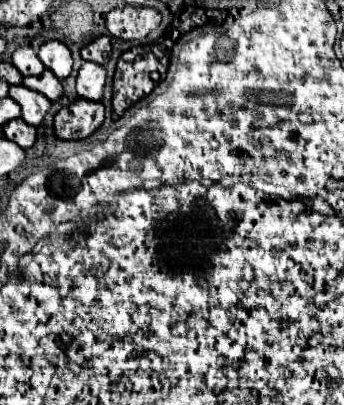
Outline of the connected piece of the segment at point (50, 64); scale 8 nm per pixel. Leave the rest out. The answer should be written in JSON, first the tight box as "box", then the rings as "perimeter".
{"box":[39,41,73,79],"perimeter":[[[47,41],[39,47],[39,59],[45,65],[45,69],[53,71],[57,79],[65,79],[71,73],[71,65],[73,65],[73,57],[71,51],[67,49],[65,43],[59,41]]]}

